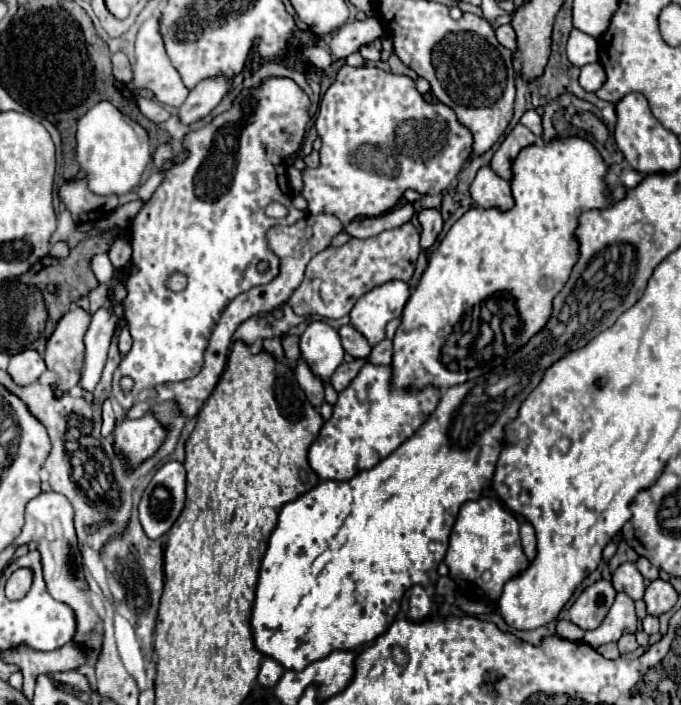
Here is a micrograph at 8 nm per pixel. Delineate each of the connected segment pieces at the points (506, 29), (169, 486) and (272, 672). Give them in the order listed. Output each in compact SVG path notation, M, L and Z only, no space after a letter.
M511 24L499 26L495 32L497 32L497 40L499 40L505 48L509 48L511 52L515 52L515 48L517 48L517 36L515 36L515 32L513 32L513 26L511 26Z
M181 462L163 464L151 478L141 504L139 520L151 540L161 538L185 506L185 468Z
M265 658L263 664L261 664L261 670L259 670L257 680L259 680L261 686L273 688L279 682L279 678L283 676L283 672L285 672L285 668L281 668L281 664L277 664L277 660Z

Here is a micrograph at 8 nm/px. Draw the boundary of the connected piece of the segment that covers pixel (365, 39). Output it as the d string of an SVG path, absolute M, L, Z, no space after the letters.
M367 18L363 22L359 20L347 22L333 34L329 48L333 58L347 58L349 54L357 52L361 46L379 40L383 34L385 30L377 18Z

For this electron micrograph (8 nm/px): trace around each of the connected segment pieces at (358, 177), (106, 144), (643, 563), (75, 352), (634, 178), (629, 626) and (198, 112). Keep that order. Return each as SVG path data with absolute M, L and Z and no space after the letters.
M345 64L339 70L337 80L321 98L315 128L319 136L325 136L319 152L321 164L315 170L303 170L305 188L301 194L309 204L309 214L333 214L343 224L349 224L357 216L379 216L387 212L399 202L407 188L419 192L421 196L449 190L473 150L473 134L457 120L449 106L441 102L427 102L419 94L415 80L403 74L383 72L373 64L361 68Z
M111 102L95 104L81 120L77 122L77 162L79 168L85 172L87 188L97 196L109 194L127 194L139 186L141 174L151 160L149 138L147 132L133 122L131 118L123 116Z
M639 558L639 560L637 560L637 568L639 568L639 572L643 574L645 580L651 580L651 582L653 582L653 580L659 578L659 570L657 570L647 558Z
M81 308L69 310L61 318L53 336L47 340L47 350L43 358L47 370L57 374L57 382L53 384L57 396L79 384L83 368L83 350L85 350L83 334L89 328L89 320L91 316Z
M629 166L621 172L621 182L625 184L625 188L635 188L639 182L643 180L643 176L639 174L639 172L635 172L635 170L631 170Z
M619 592L605 620L595 630L587 630L583 642L587 642L593 648L599 648L601 644L617 642L623 634L635 630L637 630L637 616L635 616L633 600L625 596L625 592Z
M217 76L217 78L207 78L201 80L187 96L187 100L179 108L179 116L185 124L197 122L205 118L219 102L221 98L229 92L231 88L231 78L227 76Z

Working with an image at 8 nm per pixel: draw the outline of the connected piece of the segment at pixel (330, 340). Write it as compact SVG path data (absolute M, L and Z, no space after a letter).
M319 320L305 328L299 338L299 348L309 370L321 380L329 380L345 356L337 330Z

